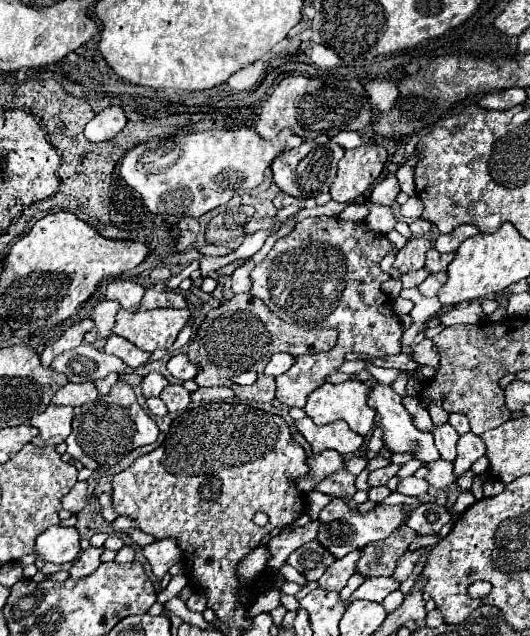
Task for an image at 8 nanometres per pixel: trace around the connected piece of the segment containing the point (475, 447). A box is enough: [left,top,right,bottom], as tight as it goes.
[455,431,485,477]

